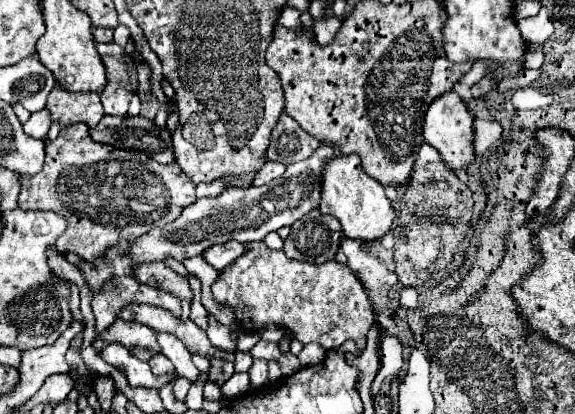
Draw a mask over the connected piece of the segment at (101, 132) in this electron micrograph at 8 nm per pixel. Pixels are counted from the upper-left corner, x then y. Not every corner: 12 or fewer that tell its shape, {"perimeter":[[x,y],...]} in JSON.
{"perimeter":[[104,115],[92,139],[172,163],[172,135],[146,117]]}

